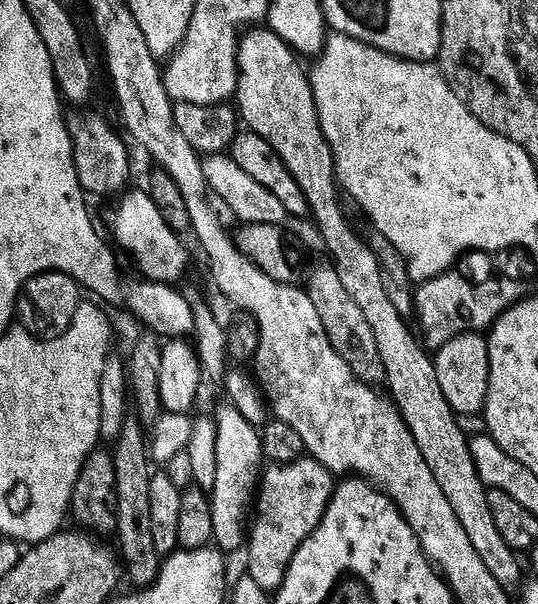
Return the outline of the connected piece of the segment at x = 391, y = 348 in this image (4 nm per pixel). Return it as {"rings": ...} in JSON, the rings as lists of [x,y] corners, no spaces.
{"rings":[[[269,28],[249,29],[241,37],[238,52],[240,75],[234,99],[238,117],[251,133],[262,136],[262,140],[266,140],[266,144],[270,144],[274,152],[282,156],[282,164],[286,164],[286,168],[290,168],[290,176],[298,180],[298,188],[302,188],[302,196],[306,196],[311,221],[316,221],[316,230],[328,249],[327,257],[336,267],[346,292],[350,292],[358,308],[362,308],[374,332],[378,356],[382,356],[384,382],[389,390],[387,393],[410,428],[418,444],[418,452],[422,452],[422,460],[430,464],[430,472],[434,472],[438,488],[442,488],[446,500],[450,500],[454,516],[462,520],[466,537],[470,544],[474,544],[478,556],[482,556],[482,564],[490,568],[498,584],[513,588],[520,580],[521,555],[512,550],[506,540],[502,540],[494,525],[488,499],[489,489],[478,476],[469,435],[462,432],[459,417],[450,404],[446,404],[446,396],[442,396],[433,355],[425,349],[414,330],[412,335],[408,327],[409,319],[401,316],[398,308],[394,308],[382,285],[378,256],[369,248],[362,234],[352,227],[340,203],[342,190],[336,180],[336,161],[322,132],[309,71],[306,66],[304,70],[302,63],[297,52]]]}

